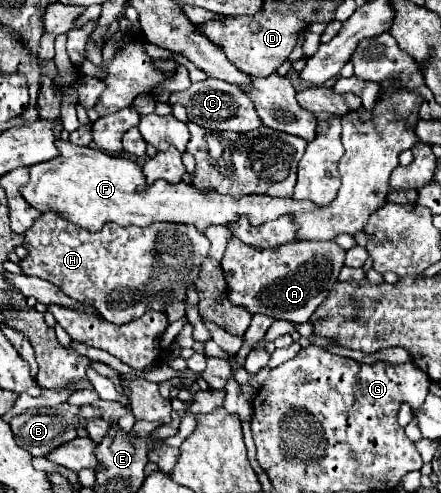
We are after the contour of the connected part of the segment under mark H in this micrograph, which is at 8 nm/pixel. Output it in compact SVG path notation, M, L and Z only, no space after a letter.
M45 212L25 232L27 256L19 260L25 276L37 276L55 284L69 298L91 304L111 324L127 324L147 308L165 310L171 300L185 300L187 284L199 274L199 262L207 256L209 240L195 226L155 222L147 228L105 224L99 232L83 230L55 212Z

